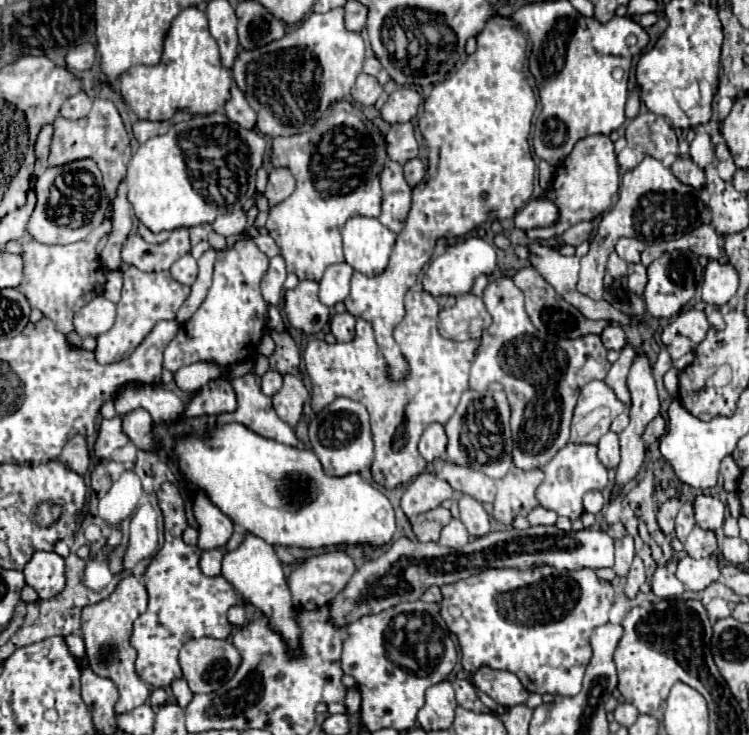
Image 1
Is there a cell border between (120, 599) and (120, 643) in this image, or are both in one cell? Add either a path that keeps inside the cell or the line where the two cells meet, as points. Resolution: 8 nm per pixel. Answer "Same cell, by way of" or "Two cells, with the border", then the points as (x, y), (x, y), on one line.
Same cell, by way of (112, 623)

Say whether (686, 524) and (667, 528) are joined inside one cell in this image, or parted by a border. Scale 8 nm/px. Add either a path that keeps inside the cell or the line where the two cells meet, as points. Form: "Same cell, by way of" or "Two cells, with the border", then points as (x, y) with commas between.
Two cells, with the border (675, 536), (675, 520), (677, 514), (679, 513), (679, 510), (681, 509), (681, 506), (683, 505), (683, 501)

